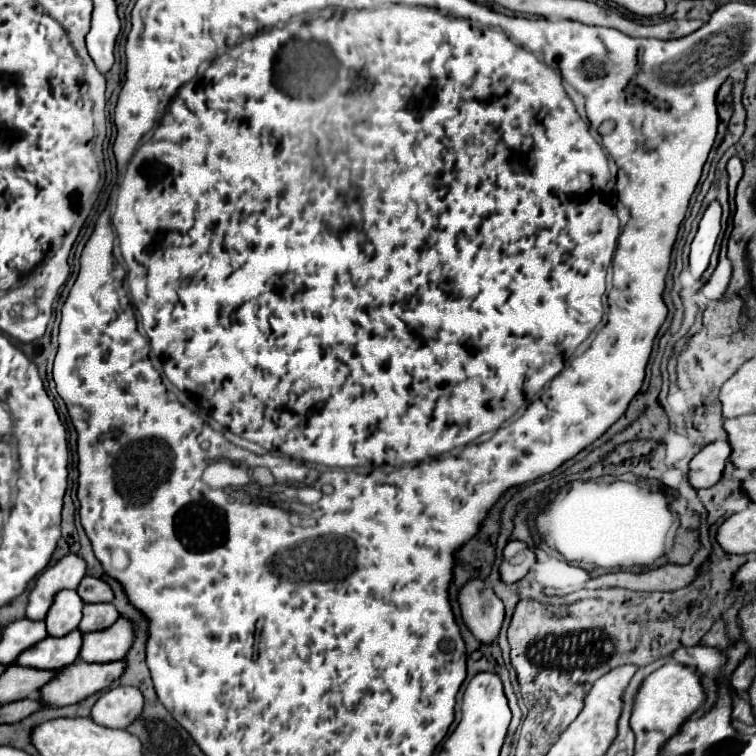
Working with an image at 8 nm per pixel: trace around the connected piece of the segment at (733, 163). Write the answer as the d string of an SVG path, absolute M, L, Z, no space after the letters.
M733 156L729 162L727 162L727 174L729 174L729 198L733 202L733 196L735 196L735 188L737 188L737 182L741 180L743 176L743 164L737 156Z

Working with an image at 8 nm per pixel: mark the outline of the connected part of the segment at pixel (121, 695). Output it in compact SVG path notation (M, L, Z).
M119 686L101 694L95 702L91 718L107 728L127 728L141 716L141 708L145 708L145 698L139 688Z

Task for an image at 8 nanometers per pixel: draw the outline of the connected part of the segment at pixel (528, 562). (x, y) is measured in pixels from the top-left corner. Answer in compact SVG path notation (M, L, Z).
M511 540L503 550L503 564L501 564L501 580L503 582L517 582L521 580L529 568L537 562L535 552L521 540Z

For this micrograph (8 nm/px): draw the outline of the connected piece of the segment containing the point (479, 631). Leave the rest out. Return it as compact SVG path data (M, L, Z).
M471 580L459 592L461 616L469 632L481 644L493 644L499 636L505 606L495 592L481 580Z

